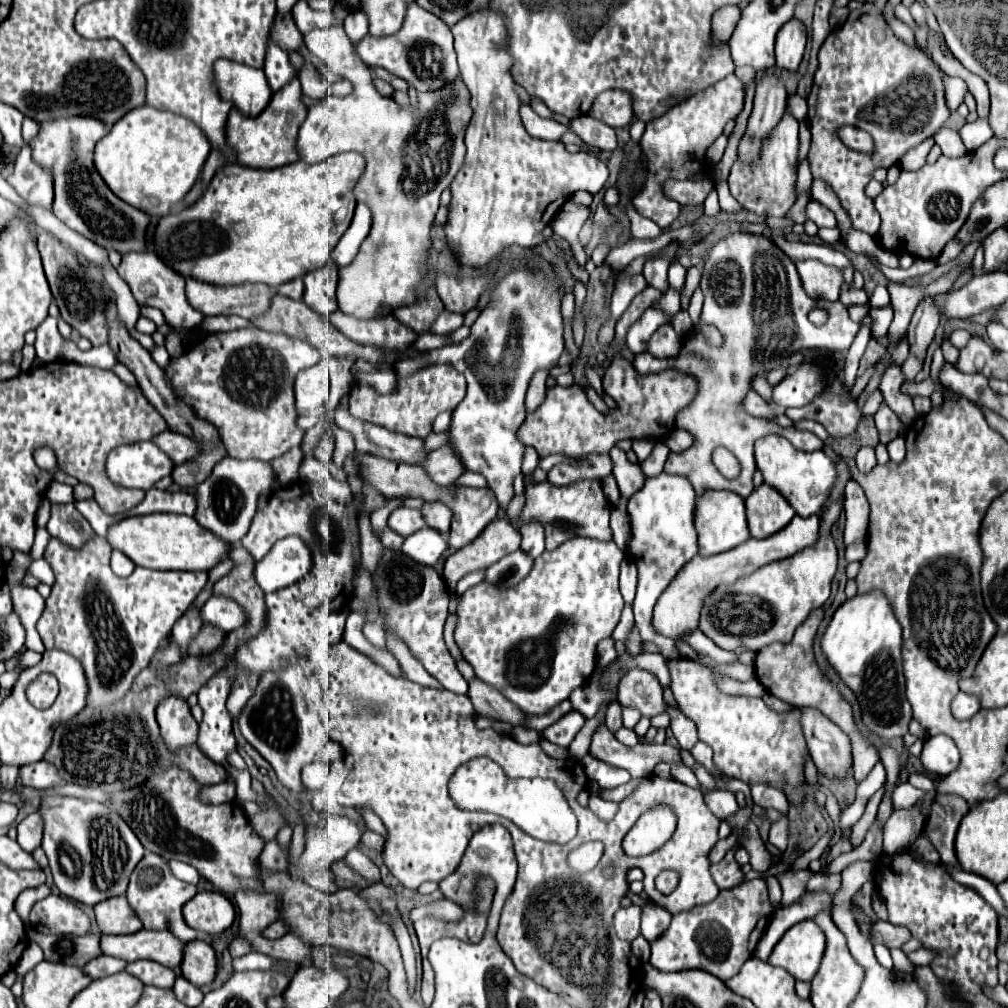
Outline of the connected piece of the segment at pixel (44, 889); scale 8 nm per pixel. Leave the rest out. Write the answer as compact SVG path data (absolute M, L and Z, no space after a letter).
M41 884L39 888L29 888L29 890L21 892L19 898L15 900L15 910L17 910L19 918L21 918L23 922L29 922L27 918L29 918L29 912L31 912L33 904L39 902L39 898L45 898L45 896L49 896L49 894L51 894L51 890L49 890L47 884Z

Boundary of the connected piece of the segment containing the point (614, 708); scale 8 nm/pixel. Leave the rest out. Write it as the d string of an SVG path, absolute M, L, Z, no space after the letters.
M611 702L609 708L607 708L607 718L605 718L605 726L611 730L611 732L617 732L623 724L621 724L621 706L619 702Z

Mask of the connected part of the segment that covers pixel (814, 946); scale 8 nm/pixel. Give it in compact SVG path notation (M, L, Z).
M803 920L783 934L767 962L785 968L795 980L811 982L819 970L825 944L823 930L813 920Z

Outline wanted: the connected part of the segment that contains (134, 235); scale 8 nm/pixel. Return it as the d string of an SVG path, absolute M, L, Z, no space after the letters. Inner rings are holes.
M71 116L47 120L39 124L39 134L29 142L29 146L33 152L33 160L53 174L53 212L59 220L63 220L81 236L103 246L105 250L117 250L119 254L145 252L145 232L149 228L149 216L117 198L99 176L93 162L95 144L107 132L109 124L99 122L99 118Z

